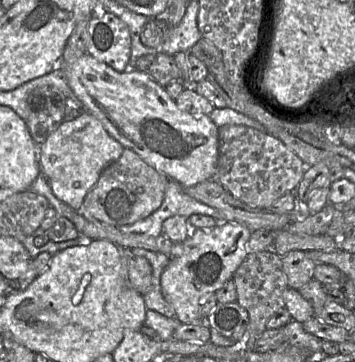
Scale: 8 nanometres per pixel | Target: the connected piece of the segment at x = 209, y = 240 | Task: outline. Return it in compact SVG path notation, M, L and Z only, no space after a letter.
M219 221L217 226L197 229L184 242L173 245L169 264L161 275L161 291L175 310L176 319L185 324L205 323L201 316L201 302L232 279L234 272L248 255L246 246L251 232L237 222Z

